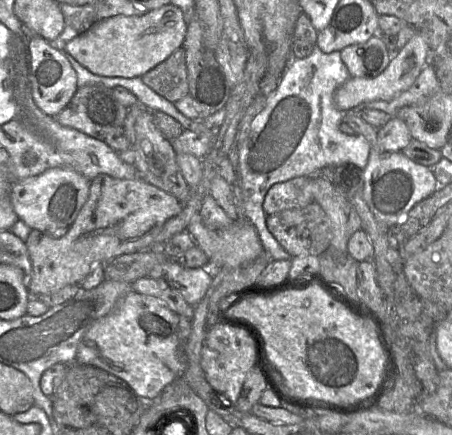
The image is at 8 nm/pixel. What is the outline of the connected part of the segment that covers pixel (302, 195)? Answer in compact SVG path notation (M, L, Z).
M299 176L271 186L262 207L269 216L288 209L303 208L313 202L312 177Z

